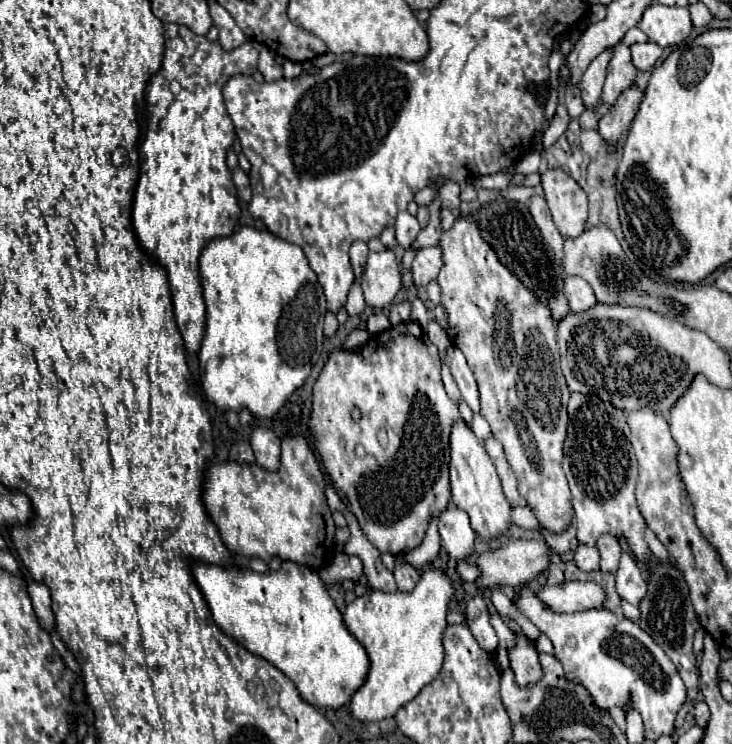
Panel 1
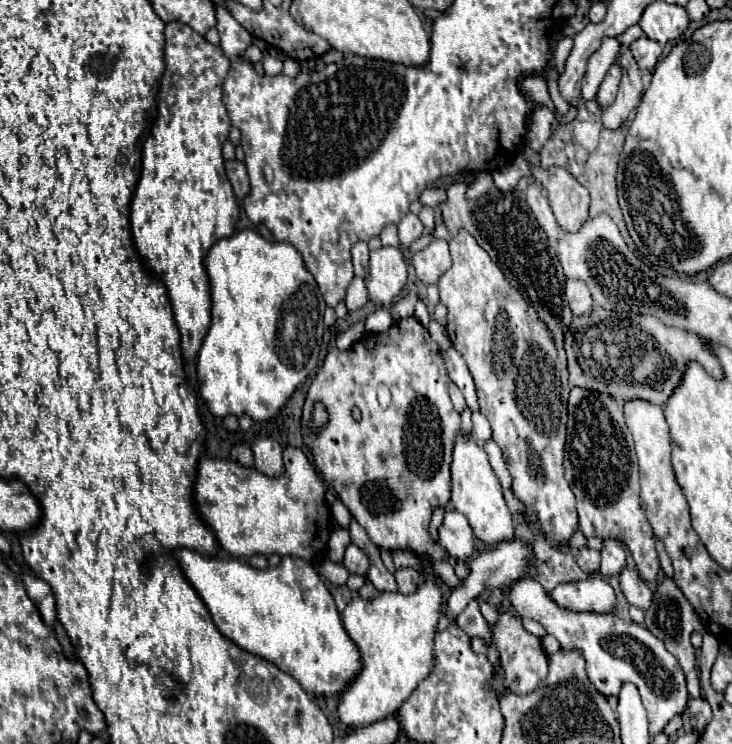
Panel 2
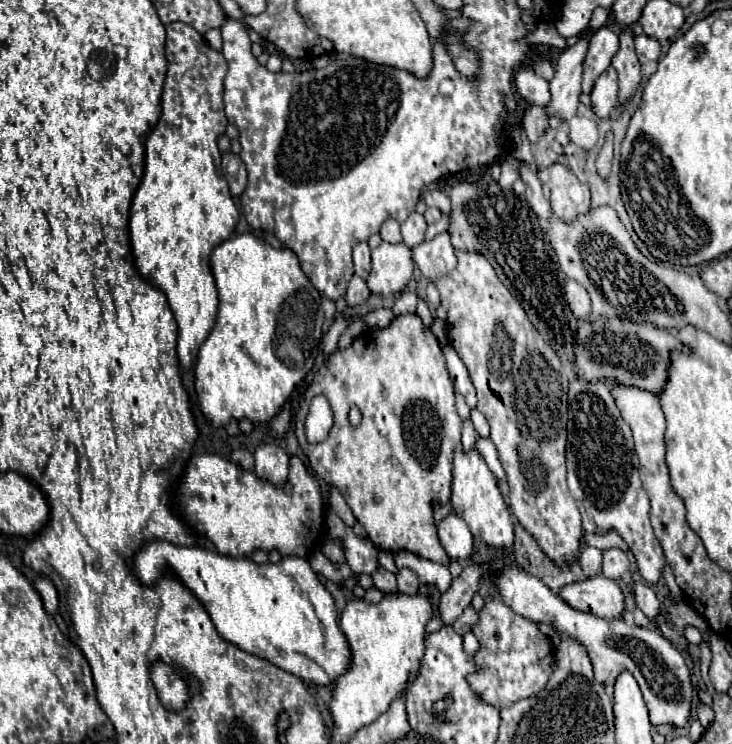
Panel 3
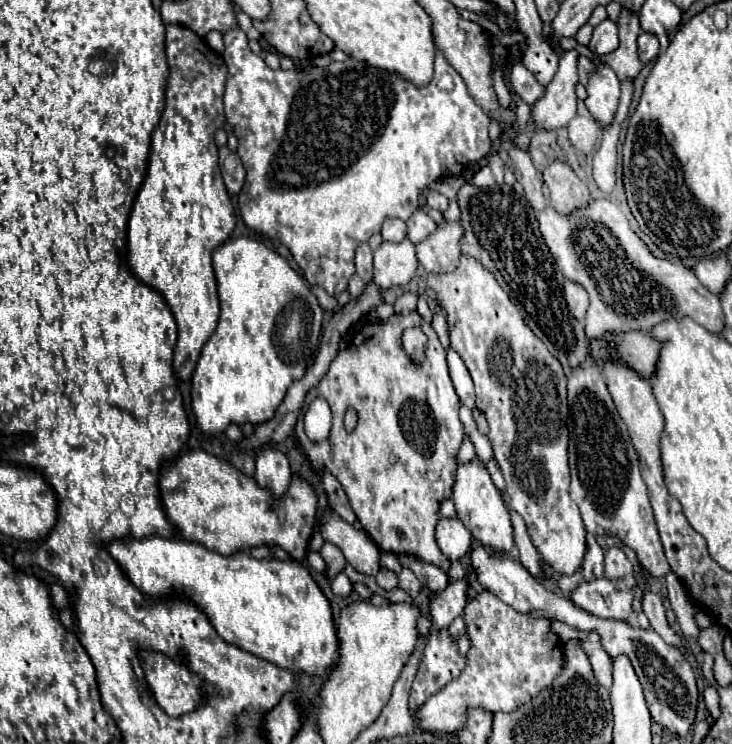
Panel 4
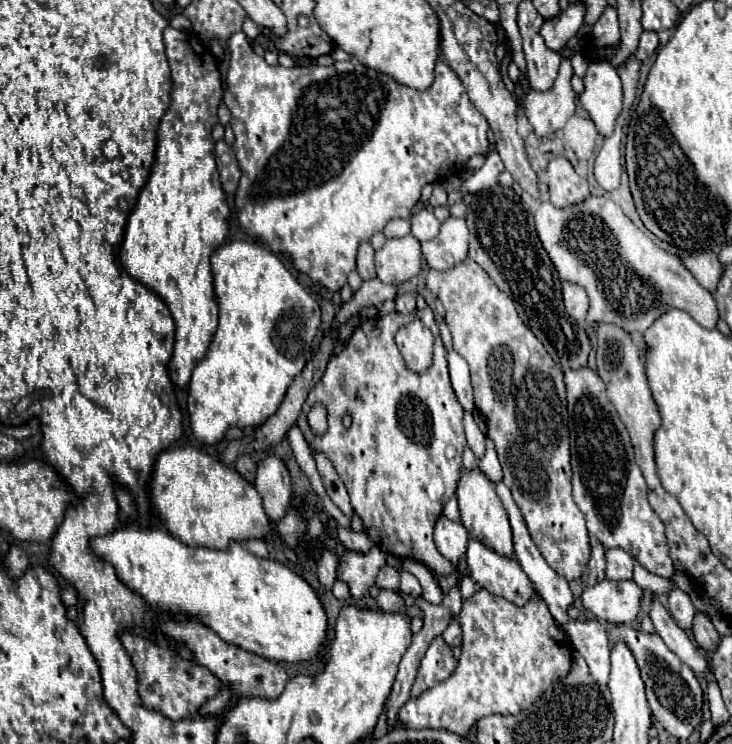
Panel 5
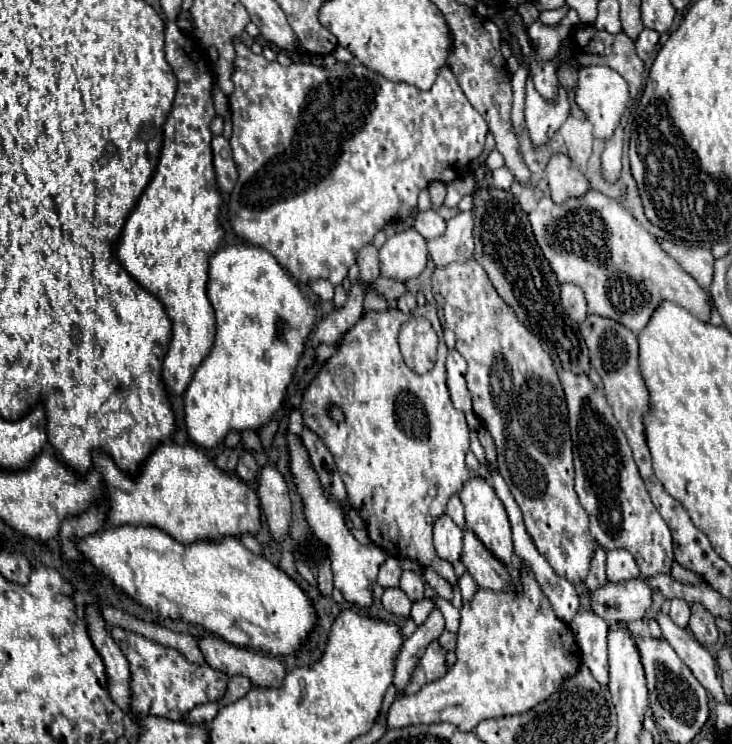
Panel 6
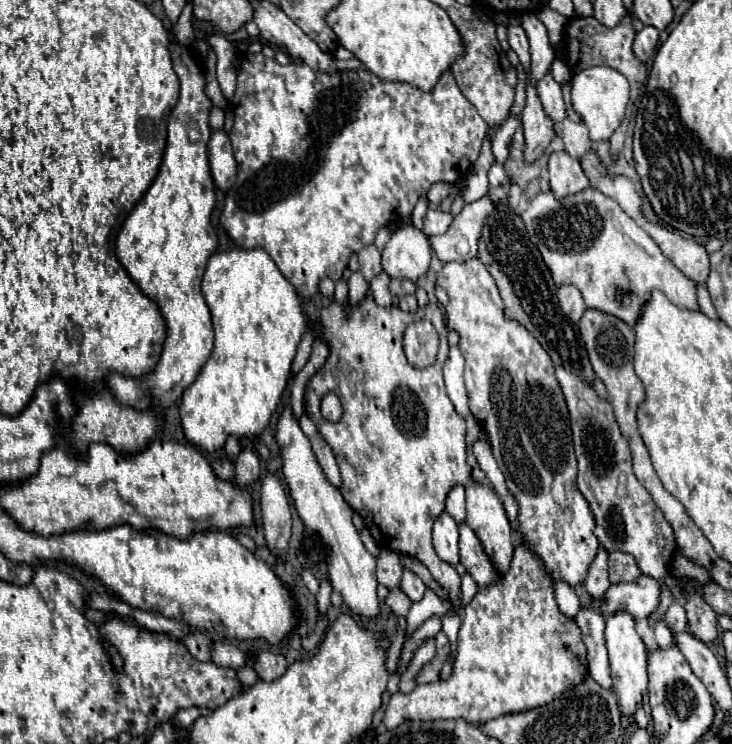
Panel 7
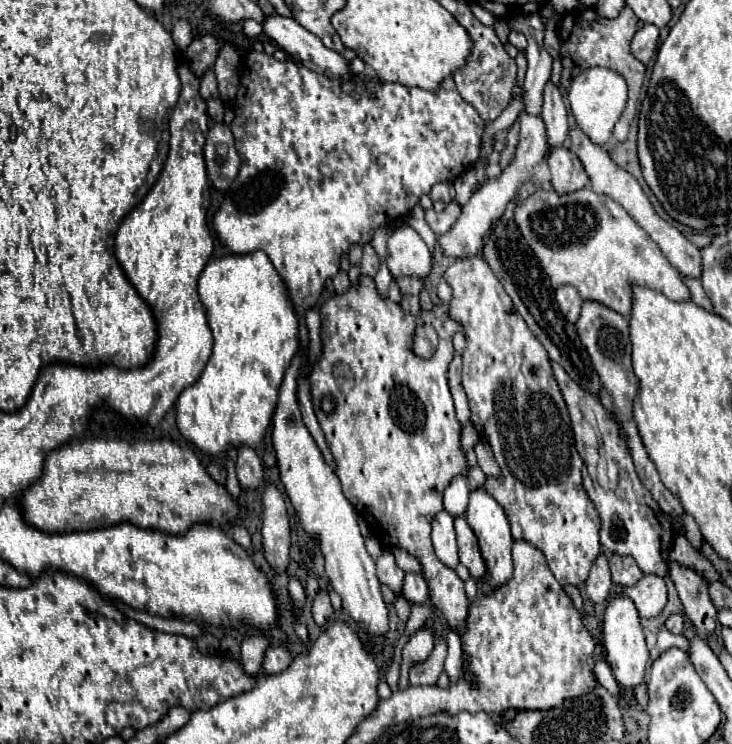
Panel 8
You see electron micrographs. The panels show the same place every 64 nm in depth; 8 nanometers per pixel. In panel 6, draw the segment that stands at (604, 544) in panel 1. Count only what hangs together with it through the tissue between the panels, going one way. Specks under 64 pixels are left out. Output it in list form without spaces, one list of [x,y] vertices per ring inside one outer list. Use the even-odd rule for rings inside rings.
[[[610,550],[608,552],[606,574],[608,574],[610,582],[622,582],[622,580],[632,580],[632,578],[640,576],[634,556],[626,550]]]

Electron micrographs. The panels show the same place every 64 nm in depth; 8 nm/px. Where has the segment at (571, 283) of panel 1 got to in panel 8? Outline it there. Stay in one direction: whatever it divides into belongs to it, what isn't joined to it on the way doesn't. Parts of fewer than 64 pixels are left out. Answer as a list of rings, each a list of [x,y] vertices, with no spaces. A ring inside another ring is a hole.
[[[560,286],[560,288],[556,288],[554,294],[556,294],[556,302],[558,302],[560,312],[568,318],[568,322],[574,324],[580,316],[580,308],[582,308],[580,294],[572,286]]]

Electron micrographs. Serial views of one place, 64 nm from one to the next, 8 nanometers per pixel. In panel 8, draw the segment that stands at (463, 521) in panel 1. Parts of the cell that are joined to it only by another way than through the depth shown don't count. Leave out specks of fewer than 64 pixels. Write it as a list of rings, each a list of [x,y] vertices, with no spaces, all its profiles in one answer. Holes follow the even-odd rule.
[[[442,510],[432,520],[432,544],[436,550],[436,556],[442,564],[448,568],[456,568],[460,564],[458,560],[458,546],[456,546],[456,532],[452,528],[452,516]]]

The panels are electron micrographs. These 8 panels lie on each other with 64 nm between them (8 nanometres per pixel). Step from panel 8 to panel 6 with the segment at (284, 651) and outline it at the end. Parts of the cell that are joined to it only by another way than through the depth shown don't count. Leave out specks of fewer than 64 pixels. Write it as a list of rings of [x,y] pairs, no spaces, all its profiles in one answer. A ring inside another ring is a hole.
[[[202,638],[200,648],[212,668],[228,676],[248,676],[254,686],[280,686],[286,676],[282,660],[270,654],[248,652],[220,638]]]

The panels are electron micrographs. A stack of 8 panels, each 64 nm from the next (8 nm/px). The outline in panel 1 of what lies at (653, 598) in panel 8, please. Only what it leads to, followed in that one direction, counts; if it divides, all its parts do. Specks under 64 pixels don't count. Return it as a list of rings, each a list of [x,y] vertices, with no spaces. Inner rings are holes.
[[[594,580],[542,586],[538,596],[554,612],[568,612],[568,614],[590,608],[602,608],[606,600],[604,588]]]

